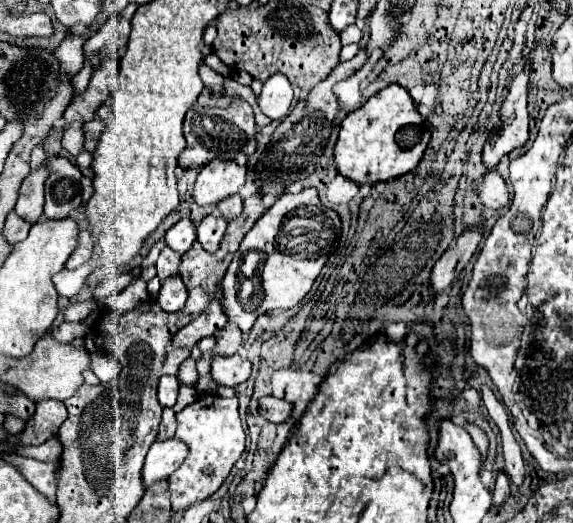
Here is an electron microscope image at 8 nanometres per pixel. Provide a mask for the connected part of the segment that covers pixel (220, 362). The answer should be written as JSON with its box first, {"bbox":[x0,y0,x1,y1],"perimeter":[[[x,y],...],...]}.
{"bbox":[211,354,251,386],"perimeter":[[[239,354],[233,356],[213,356],[211,364],[211,376],[217,384],[223,386],[239,386],[243,384],[251,374],[251,362],[243,360]]]}

